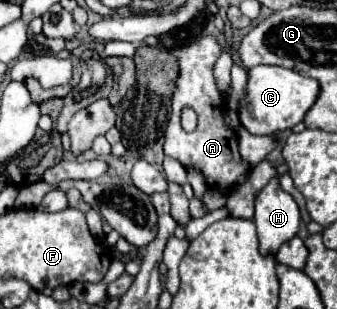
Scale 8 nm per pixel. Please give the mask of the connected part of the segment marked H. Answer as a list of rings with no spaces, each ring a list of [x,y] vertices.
[[[279,165],[271,181],[259,191],[255,199],[255,225],[259,237],[259,251],[263,255],[275,253],[281,243],[289,241],[299,231],[299,207],[295,199],[281,189],[279,179],[287,173],[287,165]]]

